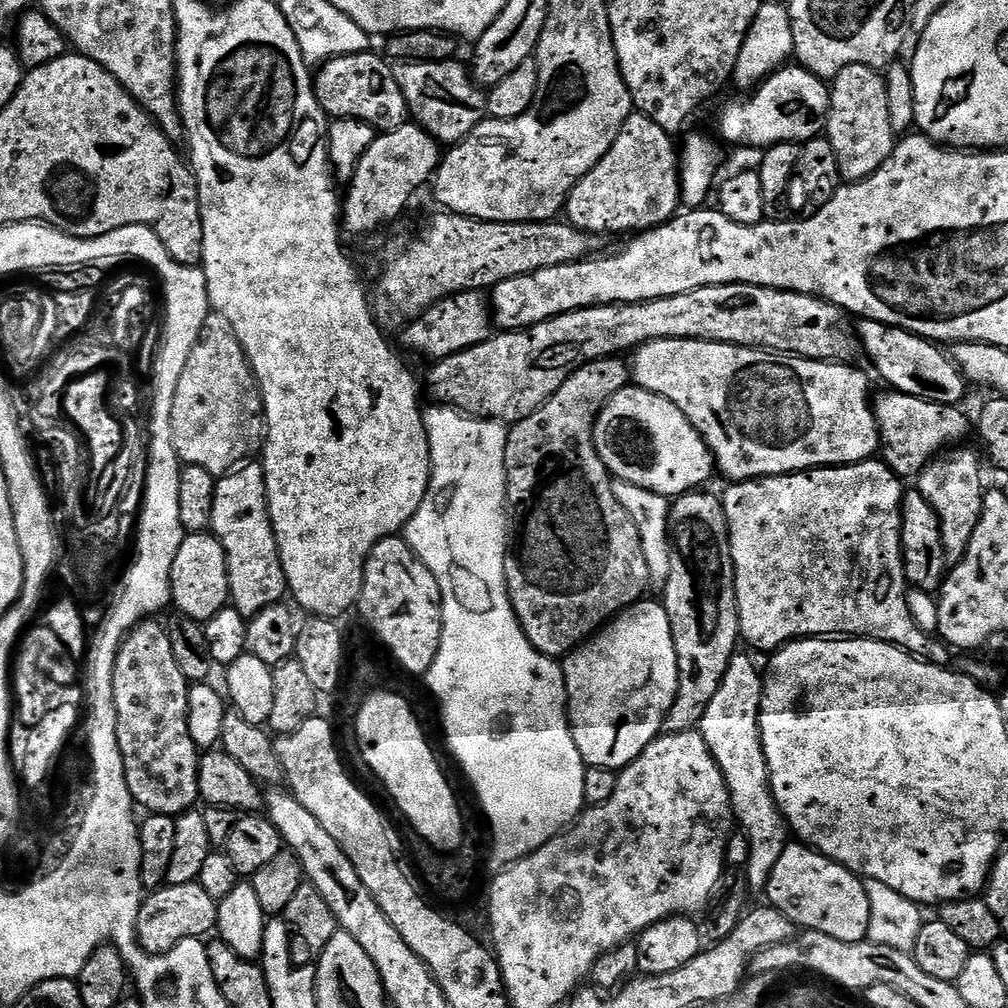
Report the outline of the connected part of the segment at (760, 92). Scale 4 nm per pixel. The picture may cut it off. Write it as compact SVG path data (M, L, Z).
M785 66L755 89L745 104L740 100L732 100L725 106L720 116L719 139L729 140L732 144L749 144L757 150L773 144L812 140L825 131L829 95L830 88L825 81L805 68Z

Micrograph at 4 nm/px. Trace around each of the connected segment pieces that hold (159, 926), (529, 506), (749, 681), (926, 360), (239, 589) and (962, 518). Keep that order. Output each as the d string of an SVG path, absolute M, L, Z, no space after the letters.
M198 882L194 884L165 883L163 888L149 891L141 903L136 927L136 939L140 947L149 952L151 956L157 956L174 950L174 946L178 946L178 942L183 940L198 940L207 937L207 932L211 933L216 927L217 903L218 901L214 898L210 898L210 894L206 894L206 890L202 890L202 886Z
M603 356L600 360L592 360L571 372L566 378L566 382L562 382L562 386L558 386L558 390L554 390L554 394L549 400L542 406L538 406L538 410L534 410L534 414L522 418L518 423L508 428L508 441L506 442L506 478L508 479L506 586L508 587L508 597L512 600L512 609L516 612L516 617L520 619L520 625L524 627L526 638L530 638L532 645L542 654L553 658L563 658L572 649L579 648L593 633L619 616L624 609L645 599L647 592L644 591L650 588L646 554L642 554L642 538L638 534L638 526L633 522L629 512L620 505L618 498L614 498L613 477L602 462L594 442L597 416L603 410L604 405L610 402L610 398L614 398L614 394L629 387L631 380L632 370L627 359L620 356Z
M733 656L726 670L726 678L722 678L718 694L714 694L710 706L706 706L706 714L698 729L724 775L732 799L735 823L748 836L750 858L746 875L748 887L752 890L767 889L770 874L774 866L778 866L782 850L790 843L790 829L772 793L770 770L760 737L760 703L763 693L764 677L761 669L756 669L755 662L748 656Z
M861 319L854 328L858 337L859 347L868 355L868 360L880 371L887 387L893 392L910 394L914 398L922 398L939 404L961 403L964 391L969 390L970 384L960 373L960 367L952 361L951 355L944 352L939 343L925 340L923 336L916 336L907 332L905 328L895 328L877 320Z
M245 463L217 479L210 532L222 542L222 550L226 550L230 578L228 595L231 607L236 608L238 614L251 618L266 610L266 606L274 606L285 599L288 579L282 570L278 542L272 529L263 463Z
M968 446L953 447L939 458L928 461L927 466L920 471L914 488L922 494L922 498L926 498L926 502L930 502L930 506L934 506L934 514L938 514L938 522L942 526L944 557L949 565L954 566L966 554L966 546L970 544L974 526L978 526L982 514L986 485L980 477L979 458Z

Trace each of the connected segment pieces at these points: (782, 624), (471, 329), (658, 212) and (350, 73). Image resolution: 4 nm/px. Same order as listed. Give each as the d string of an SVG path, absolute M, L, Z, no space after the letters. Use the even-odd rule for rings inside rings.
M873 458L871 460L863 460L857 464L842 464L831 468L810 468L806 472L789 472L787 476L761 476L754 480L741 480L732 482L727 485L728 489L722 492L724 501L724 513L728 519L728 541L730 542L730 554L734 562L734 574L736 575L736 605L738 606L738 618L740 619L740 640L748 643L750 647L757 648L760 652L771 654L778 648L783 648L785 644L797 638L863 638L865 640L881 640L887 644L895 644L901 648L903 652L909 652L911 656L915 656L917 660L925 660L927 664L947 665L950 649L943 640L935 635L923 632L916 624L914 618L911 617L910 609L907 605L906 581L904 579L904 559L902 558L902 550L904 547L900 545L900 531L902 530L902 518L900 517L900 504L904 501L906 491L905 485L902 486L901 477L895 476L889 470L888 465L883 459Z
M459 292L427 308L417 320L405 324L398 339L412 352L425 352L429 361L445 360L475 344L486 342L494 335L494 321L487 299L480 292Z
M634 114L622 126L614 146L610 146L610 150L606 150L600 161L570 190L566 205L567 223L573 224L581 232L593 234L604 234L604 231L639 234L672 219L682 204L678 144L672 140L675 139L666 130L662 130L658 122Z
M355 52L326 61L314 76L316 97L329 118L361 120L377 133L393 132L409 123L408 103L393 65L383 55L375 56L374 52Z

